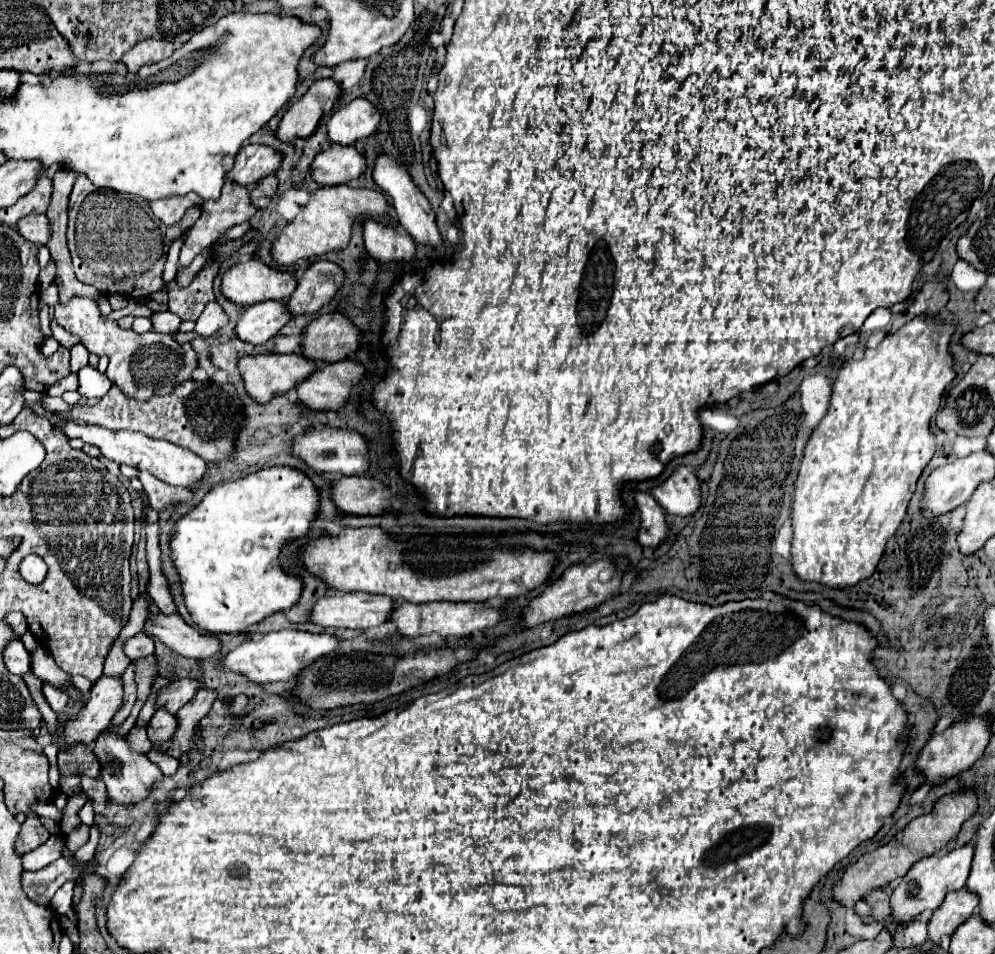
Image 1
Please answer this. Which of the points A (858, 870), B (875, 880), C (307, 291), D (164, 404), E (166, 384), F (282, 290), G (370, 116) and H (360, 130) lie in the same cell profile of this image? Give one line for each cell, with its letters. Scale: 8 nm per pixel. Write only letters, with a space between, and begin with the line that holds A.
A B
C
D
E
F
G H

